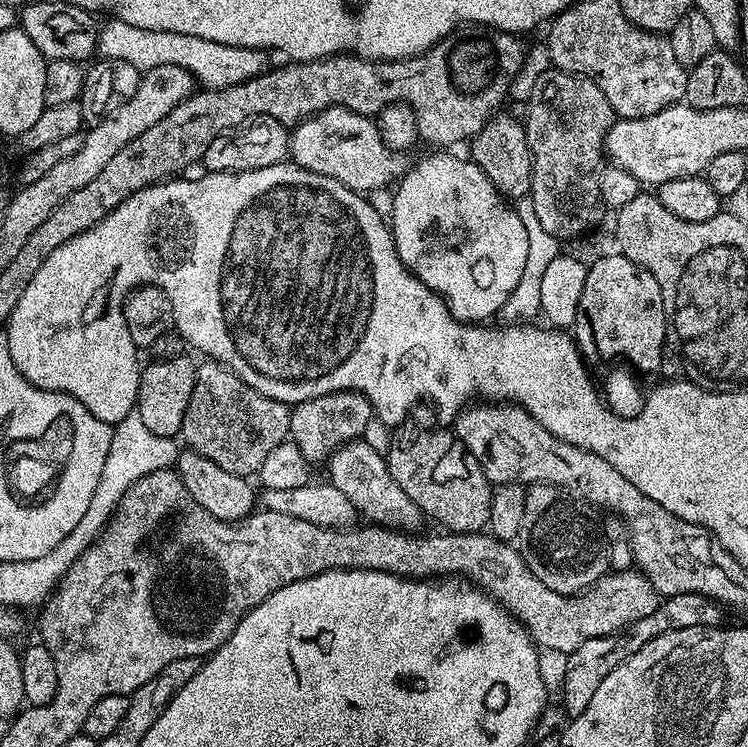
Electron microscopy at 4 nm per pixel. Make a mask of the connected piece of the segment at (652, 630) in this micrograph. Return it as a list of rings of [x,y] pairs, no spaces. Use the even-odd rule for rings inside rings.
[[[674,594],[661,599],[654,614],[646,614],[646,618],[642,618],[637,624],[632,624],[622,632],[617,632],[615,636],[590,638],[590,642],[582,642],[582,646],[567,653],[565,659],[568,661],[564,664],[564,701],[562,701],[564,711],[569,717],[582,714],[590,698],[594,698],[602,678],[606,678],[606,674],[610,674],[614,666],[618,666],[627,656],[634,654],[647,640],[658,638],[670,630],[715,628],[721,623],[720,612],[722,613],[721,605],[702,594]]]

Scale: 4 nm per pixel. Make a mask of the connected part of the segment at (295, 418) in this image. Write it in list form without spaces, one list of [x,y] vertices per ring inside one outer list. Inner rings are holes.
[[[331,392],[295,405],[288,414],[288,430],[292,443],[302,450],[309,465],[316,466],[343,444],[361,439],[373,418],[372,403],[361,392]]]

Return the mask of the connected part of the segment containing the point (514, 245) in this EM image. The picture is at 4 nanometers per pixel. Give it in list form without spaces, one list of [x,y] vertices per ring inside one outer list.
[[[428,156],[411,165],[408,171],[400,177],[395,185],[396,193],[392,196],[392,220],[390,216],[390,227],[392,230],[392,241],[396,244],[398,258],[404,267],[412,273],[416,279],[421,280],[432,292],[444,298],[452,315],[461,322],[484,322],[487,316],[492,316],[503,309],[504,304],[510,298],[514,286],[518,286],[518,278],[522,276],[522,270],[526,266],[526,250],[528,249],[528,235],[526,226],[522,226],[522,218],[519,211],[505,197],[496,191],[496,187],[486,178],[486,174],[470,158],[459,160],[456,156]]]

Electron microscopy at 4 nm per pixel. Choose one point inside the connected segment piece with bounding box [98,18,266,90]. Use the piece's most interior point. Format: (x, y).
(212, 65)

